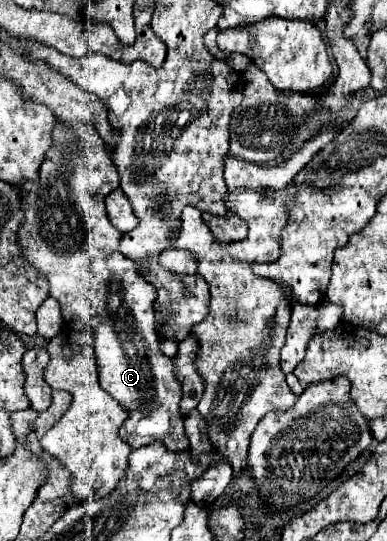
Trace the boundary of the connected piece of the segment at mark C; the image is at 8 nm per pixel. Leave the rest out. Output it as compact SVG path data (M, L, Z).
M58 121L52 137L54 145L40 167L38 183L26 183L22 189L24 223L18 229L18 241L24 249L24 257L46 275L50 283L50 295L60 303L62 317L69 329L93 331L100 385L128 409L128 419L120 427L120 439L132 449L162 441L172 453L188 453L188 437L184 433L184 421L178 409L182 391L172 373L170 357L158 351L158 335L154 329L156 289L138 275L138 265L118 251L122 233L110 223L104 207L104 193L116 189L120 183L118 171L110 161L104 141L94 125L70 127Z

